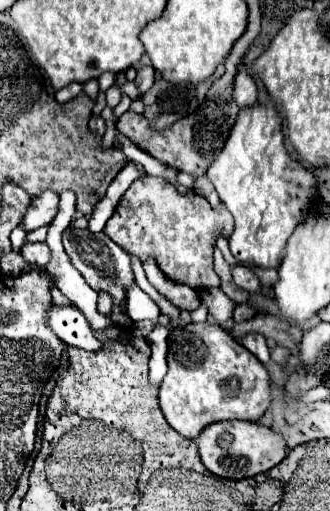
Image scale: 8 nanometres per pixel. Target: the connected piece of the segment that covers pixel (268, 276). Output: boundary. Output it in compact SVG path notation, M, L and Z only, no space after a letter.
M256 267L256 275L259 277L262 285L271 285L273 286L277 282L278 269L263 269L261 267Z

